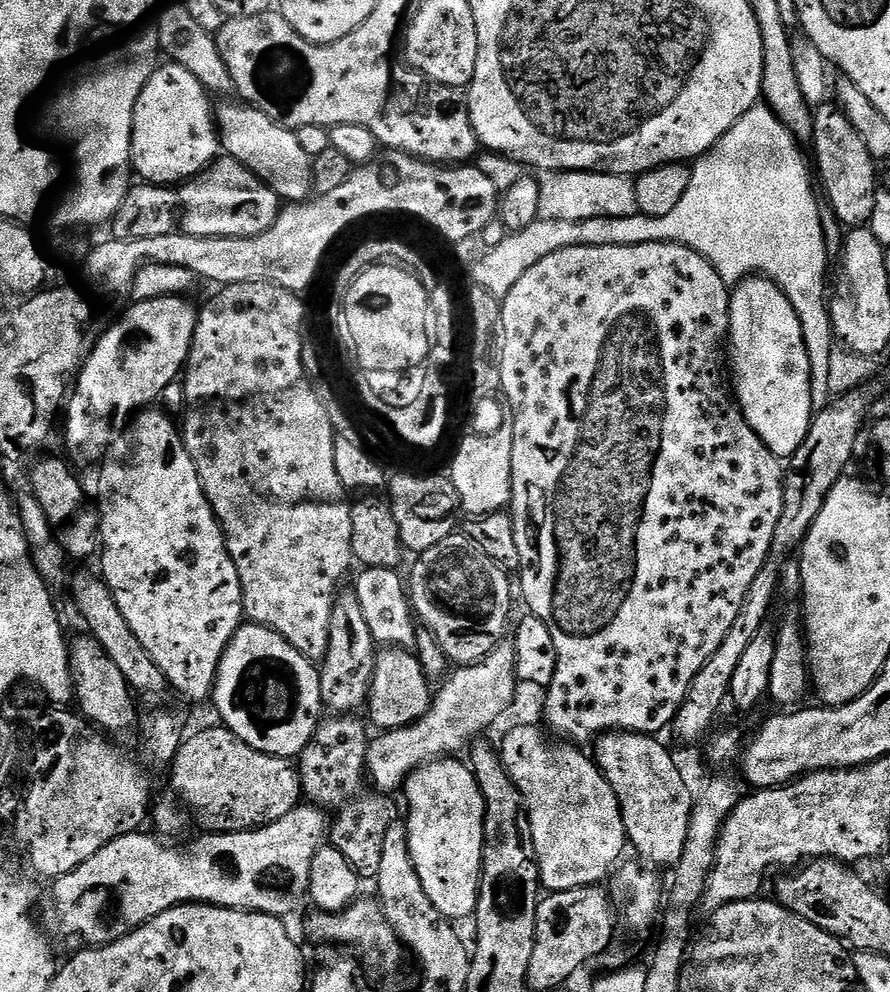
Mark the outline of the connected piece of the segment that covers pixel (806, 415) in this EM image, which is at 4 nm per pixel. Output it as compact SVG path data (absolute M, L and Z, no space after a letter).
M761 276L747 277L729 297L728 326L728 370L732 372L730 382L734 384L734 398L747 424L762 438L763 444L781 460L791 459L805 441L814 415L812 367L797 311L772 280Z

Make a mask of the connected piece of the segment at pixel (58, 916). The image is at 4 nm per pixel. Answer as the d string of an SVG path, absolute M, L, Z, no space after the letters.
M301 804L284 818L254 831L213 833L207 837L209 840L202 841L193 852L175 852L159 844L164 842L155 835L144 836L143 831L120 836L114 842L102 846L98 854L81 860L74 871L61 876L51 885L52 904L56 912L48 916L47 931L53 937L63 932L69 932L72 936L93 932L96 935L95 943L103 946L128 936L135 928L142 927L174 906L193 902L286 918L303 899L309 897L310 866L313 865L317 851L325 847L330 834L330 822L326 816L327 813L315 805Z

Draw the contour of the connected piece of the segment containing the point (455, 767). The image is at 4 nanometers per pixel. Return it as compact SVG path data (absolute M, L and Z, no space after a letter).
M441 758L417 768L404 783L402 796L408 799L408 845L414 870L422 878L426 898L450 922L475 917L480 893L480 878L484 874L484 799L471 767L460 758Z

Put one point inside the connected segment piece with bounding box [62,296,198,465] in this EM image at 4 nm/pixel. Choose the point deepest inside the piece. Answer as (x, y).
(134, 362)

